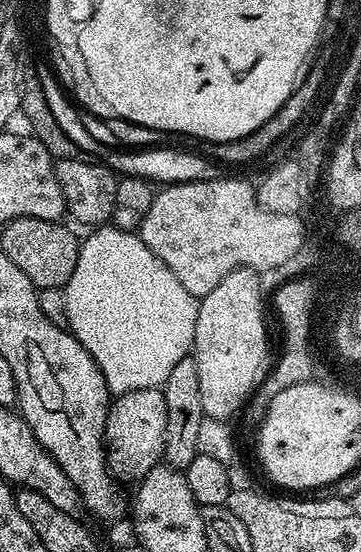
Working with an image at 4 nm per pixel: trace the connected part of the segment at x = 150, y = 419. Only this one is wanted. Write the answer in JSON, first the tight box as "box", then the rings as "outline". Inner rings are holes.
{"box":[104,388,166,482],"outline":[[[159,388],[135,389],[121,393],[111,402],[104,428],[108,471],[117,482],[139,482],[154,466],[161,464],[166,443],[166,403]]]}

